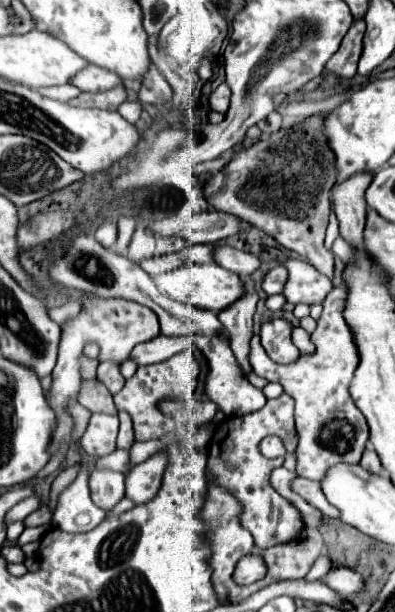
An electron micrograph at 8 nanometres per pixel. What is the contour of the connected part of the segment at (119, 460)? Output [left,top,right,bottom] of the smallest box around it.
[97,448,133,474]

